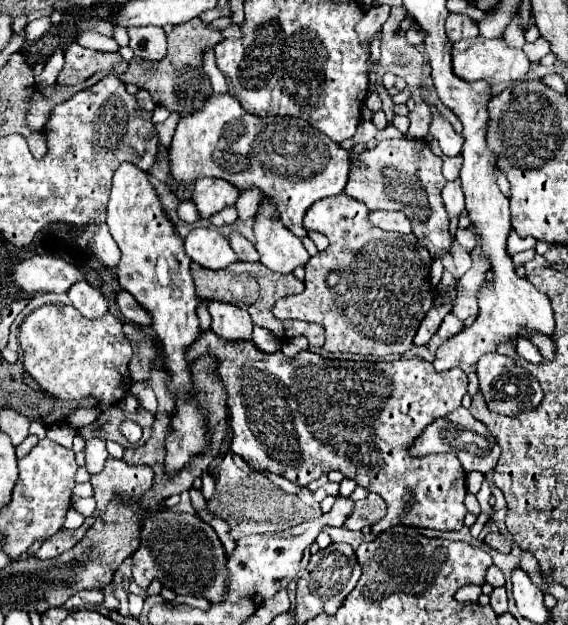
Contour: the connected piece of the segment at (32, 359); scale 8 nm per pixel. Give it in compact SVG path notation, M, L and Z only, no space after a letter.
M42 306L34 310L20 324L20 356L24 360L24 370L52 396L60 400L80 400L94 396L100 404L118 404L130 390L132 378L128 372L128 360L132 356L132 346L122 332L122 320L110 312L102 320L86 320L74 306Z

